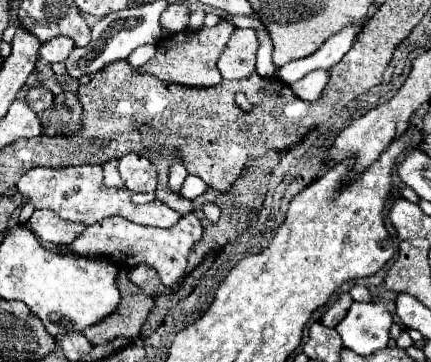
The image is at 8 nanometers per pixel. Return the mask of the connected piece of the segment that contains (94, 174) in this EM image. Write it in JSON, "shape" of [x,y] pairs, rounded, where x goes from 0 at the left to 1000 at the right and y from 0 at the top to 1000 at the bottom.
{"shape":[[[195,456],[195,461],[144,461],[144,467],[116,467],[116,461],[79,461],[51,483],[37,522],[46,539],[65,550],[84,577],[116,577],[148,610],[190,616],[190,622],[218,622],[246,599],[283,594],[297,610],[348,622],[348,627],[399,627],[418,610],[418,594],[381,566],[376,555],[348,555],[334,566],[306,561],[306,539],[292,517],[246,517],[241,511],[241,478],[232,456]]]}

